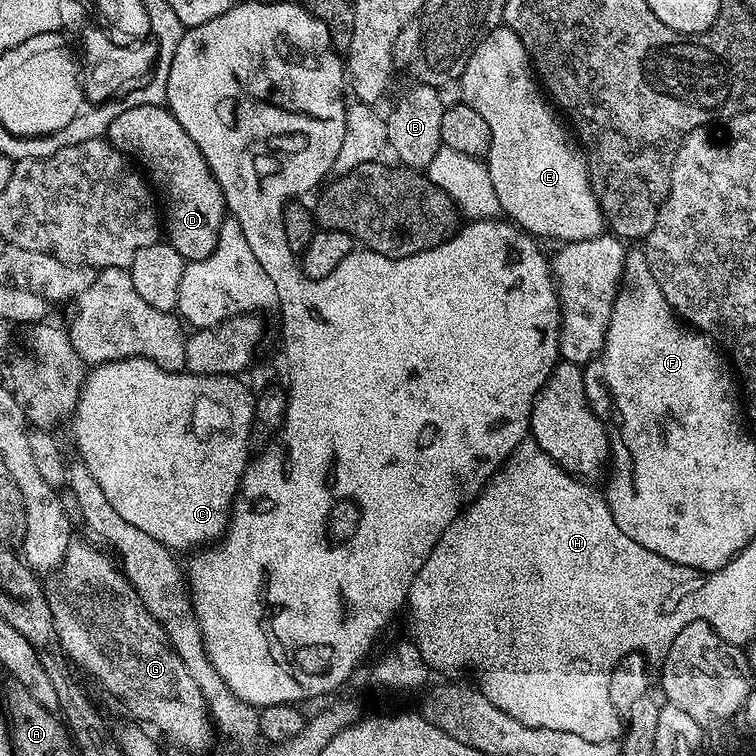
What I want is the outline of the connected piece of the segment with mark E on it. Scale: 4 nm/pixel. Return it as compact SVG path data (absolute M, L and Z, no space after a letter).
M503 26L493 27L489 32L492 33L485 40L483 37L470 54L459 83L463 103L474 106L474 110L482 114L486 126L490 126L490 150L486 163L490 170L490 182L494 182L494 194L498 194L501 213L517 228L537 238L549 236L559 242L571 242L601 235L606 225L600 203L592 193L592 179L588 176L589 157L570 135L565 121L542 91L532 62L528 59L526 46L522 46L518 34Z

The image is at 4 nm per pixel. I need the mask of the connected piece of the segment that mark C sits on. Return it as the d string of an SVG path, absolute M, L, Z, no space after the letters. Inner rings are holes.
M131 356L125 360L111 360L105 364L97 364L84 377L76 409L70 420L72 434L76 438L76 448L80 451L79 461L90 470L90 474L94 474L98 487L102 489L102 494L106 494L110 506L114 506L114 510L118 510L119 516L126 518L126 522L138 526L138 530L150 534L150 538L162 542L170 549L200 550L219 541L220 537L228 531L232 503L236 501L236 491L240 489L242 474L248 469L250 459L248 446L250 447L253 443L251 424L254 392L251 392L240 380L243 379L236 376L200 376L198 373L187 370L171 372L162 365L150 362L141 356Z

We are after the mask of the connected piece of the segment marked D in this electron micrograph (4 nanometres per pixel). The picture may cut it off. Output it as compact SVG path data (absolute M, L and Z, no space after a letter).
M164 104L130 106L130 110L122 110L122 114L118 114L118 118L114 118L114 122L110 122L106 139L117 150L135 161L157 189L159 189L158 187L164 188L162 224L166 229L167 243L172 244L174 250L178 250L178 254L182 254L182 258L186 262L206 258L216 248L220 228L226 219L224 195L202 154L202 150L198 150L198 146L194 146L190 134L186 134L186 130L182 130L178 118L174 118L174 114L169 112Z

